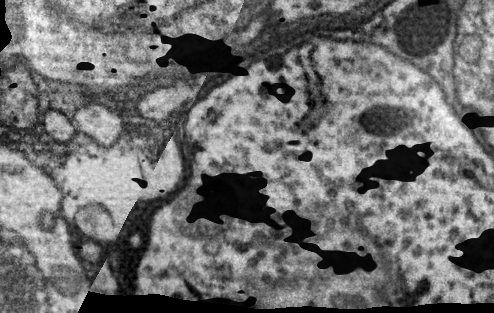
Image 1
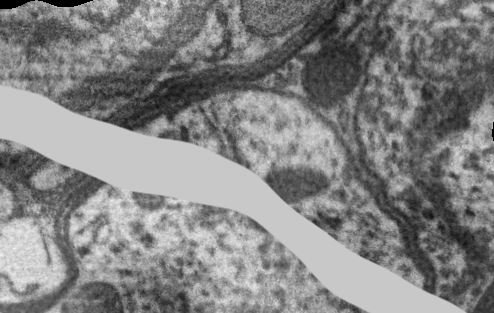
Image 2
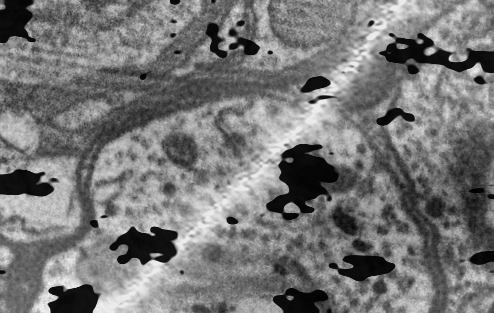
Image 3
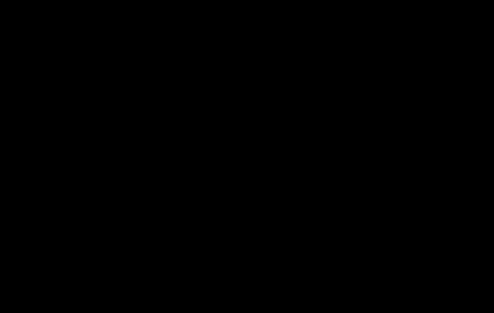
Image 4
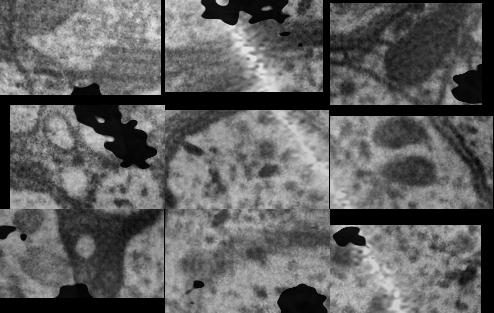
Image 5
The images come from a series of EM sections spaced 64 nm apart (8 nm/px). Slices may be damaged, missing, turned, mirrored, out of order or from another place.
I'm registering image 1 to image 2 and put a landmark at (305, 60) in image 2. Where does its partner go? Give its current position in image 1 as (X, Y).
(403, 9)

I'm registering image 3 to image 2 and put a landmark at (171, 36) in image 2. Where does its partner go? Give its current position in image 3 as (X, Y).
(195, 34)

